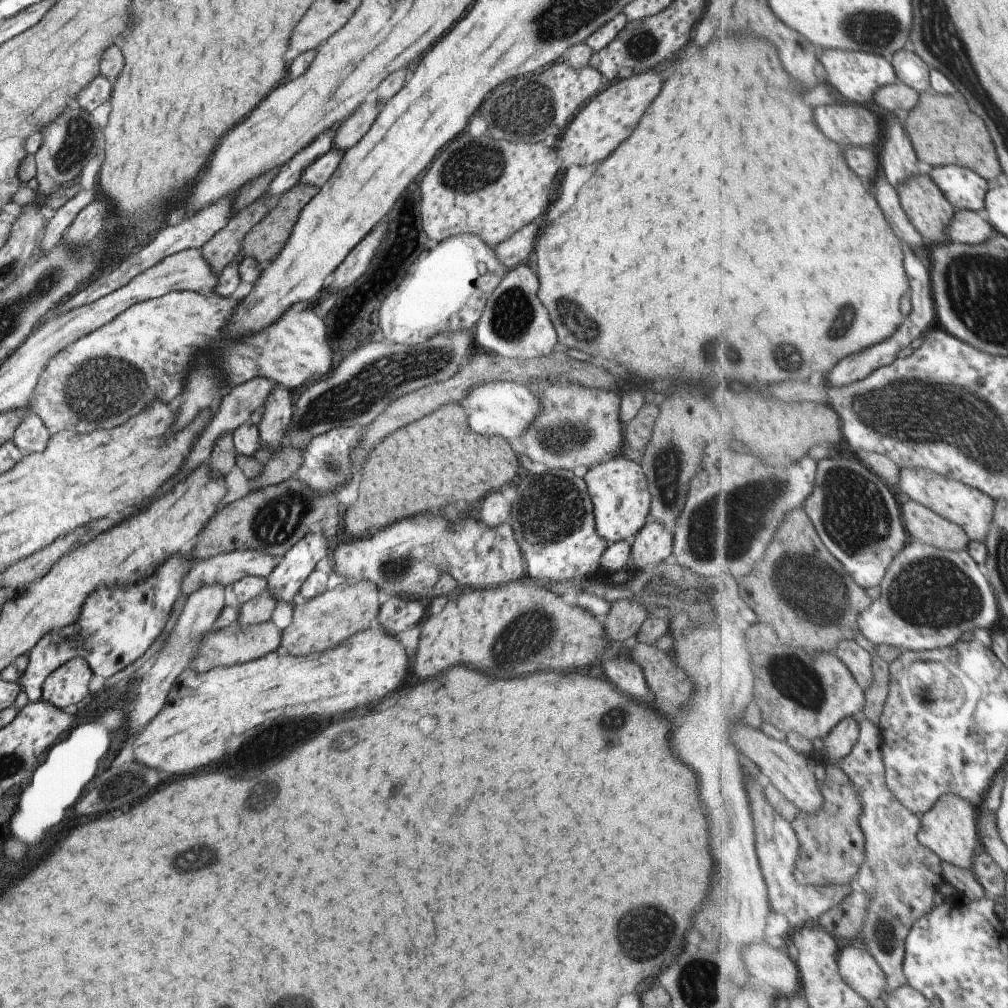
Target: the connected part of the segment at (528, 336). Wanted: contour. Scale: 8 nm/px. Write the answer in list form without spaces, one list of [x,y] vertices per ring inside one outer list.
[[[525,264],[506,271],[485,302],[481,318],[473,328],[476,351],[503,358],[541,359],[546,361],[556,344],[553,323],[537,298],[538,278]]]

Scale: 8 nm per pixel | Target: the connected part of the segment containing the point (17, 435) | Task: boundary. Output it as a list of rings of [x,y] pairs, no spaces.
[[[31,413],[23,416],[21,422],[17,424],[12,443],[21,450],[23,455],[35,454],[45,448],[49,437],[47,428],[41,424],[41,420],[35,414]]]

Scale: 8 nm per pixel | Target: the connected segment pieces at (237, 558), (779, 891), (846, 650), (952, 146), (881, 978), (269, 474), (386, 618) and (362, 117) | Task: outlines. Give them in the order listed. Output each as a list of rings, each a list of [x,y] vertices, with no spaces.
[[[249,550],[219,554],[203,562],[195,562],[181,580],[179,596],[188,597],[201,586],[211,584],[231,586],[247,575],[269,576],[269,572],[275,568],[271,557],[272,555],[267,552]]]
[[[744,759],[743,768],[746,769],[744,789],[749,792],[749,811],[755,817],[756,844],[759,862],[767,881],[770,904],[778,912],[783,912],[789,920],[789,929],[793,931],[801,926],[817,922],[825,912],[839,906],[855,889],[853,886],[839,886],[839,884],[804,885],[797,882],[795,868],[801,854],[800,838],[793,825],[781,817],[767,801],[763,793],[765,780],[760,773]]]
[[[843,640],[841,646],[837,648],[836,655],[839,660],[851,670],[863,692],[871,686],[873,680],[873,670],[871,670],[872,654],[869,654],[865,648],[861,648],[853,640]]]
[[[932,90],[921,93],[919,106],[904,116],[906,129],[921,164],[930,169],[940,166],[960,166],[977,171],[992,187],[1001,174],[995,144],[983,118],[973,114],[973,108],[961,96],[945,96]]]
[[[848,946],[842,949],[840,973],[845,982],[875,1006],[887,993],[887,976],[866,949]]]
[[[285,445],[275,450],[263,466],[261,473],[256,479],[251,480],[250,489],[263,488],[289,479],[303,462],[303,450],[305,450],[304,447],[289,448]]]
[[[390,598],[379,605],[377,619],[385,632],[396,636],[406,628],[411,628],[419,623],[423,616],[423,604],[419,600]]]
[[[373,97],[359,104],[337,128],[331,149],[347,150],[353,146],[371,128],[379,111],[379,103]]]

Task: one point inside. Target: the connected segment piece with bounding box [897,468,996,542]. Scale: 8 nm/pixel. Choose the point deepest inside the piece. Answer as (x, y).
(972, 509)

